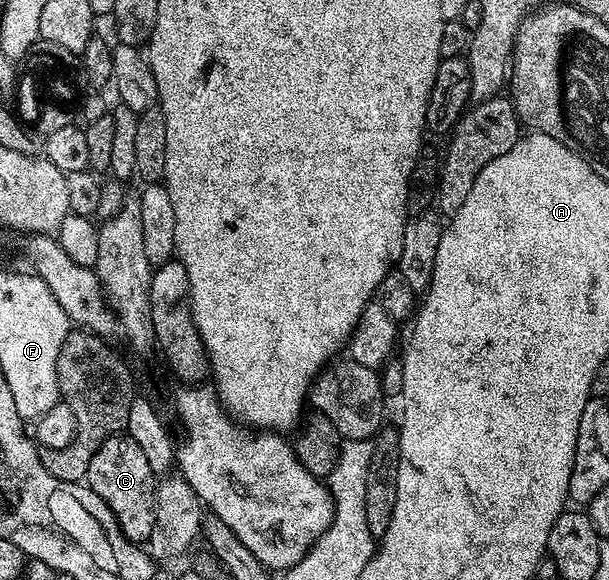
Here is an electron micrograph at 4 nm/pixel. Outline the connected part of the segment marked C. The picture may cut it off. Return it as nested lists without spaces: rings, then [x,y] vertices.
[[[115,435],[103,441],[88,463],[84,481],[92,492],[100,495],[127,539],[135,543],[149,542],[154,522],[156,475],[136,439],[128,435]]]

